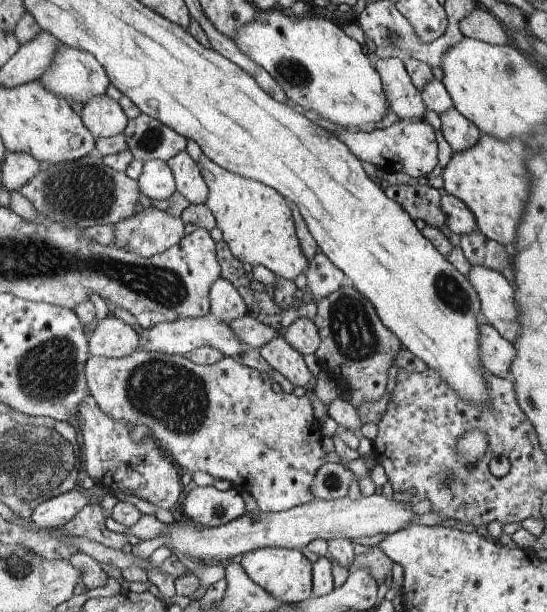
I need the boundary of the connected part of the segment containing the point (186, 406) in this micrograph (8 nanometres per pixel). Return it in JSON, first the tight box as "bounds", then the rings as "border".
{"bounds":[87,348,327,513],"border":[[[140,348],[139,351],[136,351],[136,353],[126,358],[108,358],[105,356],[93,355],[93,357],[90,359],[90,362],[87,364],[87,375],[89,377],[89,391],[91,392],[91,395],[96,399],[98,406],[107,415],[110,415],[110,418],[128,424],[133,424],[134,426],[145,425],[147,428],[149,428],[150,431],[149,434],[151,434],[151,436],[154,437],[154,439],[156,439],[157,443],[162,447],[162,450],[166,451],[167,455],[170,455],[176,462],[180,463],[181,467],[185,468],[186,471],[190,473],[196,473],[197,471],[202,471],[208,473],[209,475],[212,475],[216,480],[228,480],[232,482],[233,487],[236,487],[240,491],[250,492],[256,498],[260,508],[265,513],[269,513],[269,512],[283,513],[295,509],[300,505],[308,504],[309,502],[312,502],[313,500],[316,499],[316,497],[313,495],[312,492],[312,485],[316,480],[316,475],[318,474],[318,471],[320,471],[320,469],[324,467],[324,465],[327,465],[327,462],[326,462],[326,451],[322,449],[322,441],[324,441],[323,423],[320,422],[320,419],[318,419],[318,415],[316,415],[316,407],[314,407],[314,399],[312,399],[312,395],[310,395],[310,393],[315,393],[315,391],[306,393],[304,397],[296,397],[296,395],[293,394],[288,395],[288,393],[276,393],[276,391],[274,391],[274,387],[272,387],[272,384],[275,383],[275,381],[274,379],[272,379],[272,377],[269,374],[258,372],[258,369],[249,367],[247,364],[244,363],[244,361],[240,359],[226,356],[221,363],[215,365],[199,365],[196,364],[193,360],[190,360],[188,355],[184,356],[183,354],[177,355],[177,354],[166,354],[165,352],[152,352],[151,350],[147,350],[146,348]]]}

